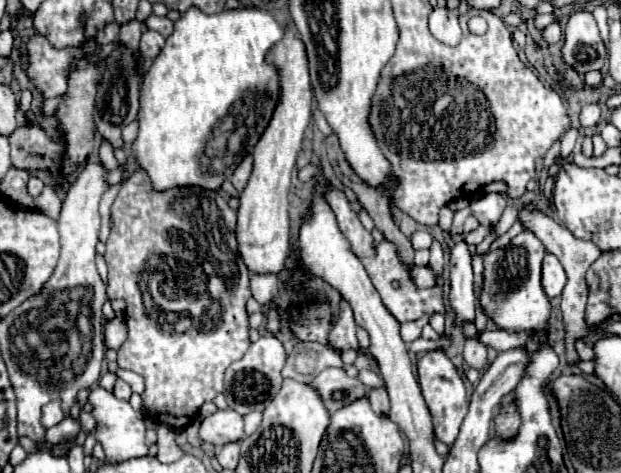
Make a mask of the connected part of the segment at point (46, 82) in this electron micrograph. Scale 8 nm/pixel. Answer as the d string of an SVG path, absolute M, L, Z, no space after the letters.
M36 33L26 41L26 75L42 97L60 97L66 91L66 73L74 57L80 57L80 49L66 47L56 49Z

